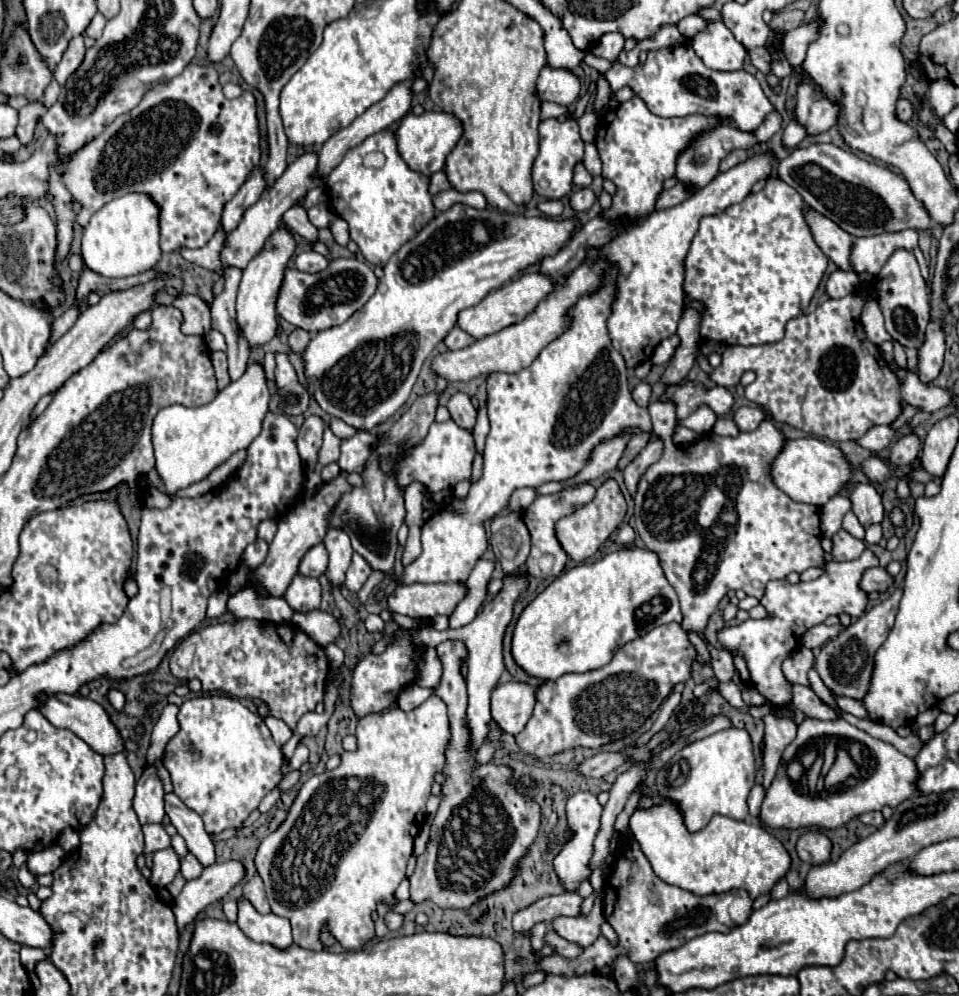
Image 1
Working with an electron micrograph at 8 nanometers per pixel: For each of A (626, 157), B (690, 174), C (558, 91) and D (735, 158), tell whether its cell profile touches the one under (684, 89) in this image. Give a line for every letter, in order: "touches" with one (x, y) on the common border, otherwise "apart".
A: touches (675, 116)
B: touches (746, 130)
C: apart
D: apart

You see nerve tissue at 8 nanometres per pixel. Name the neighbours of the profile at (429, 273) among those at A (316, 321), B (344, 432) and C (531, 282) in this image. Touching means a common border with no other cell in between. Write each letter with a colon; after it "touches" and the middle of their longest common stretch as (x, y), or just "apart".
A: touches (352, 314)
B: touches (346, 422)
C: touches (486, 295)

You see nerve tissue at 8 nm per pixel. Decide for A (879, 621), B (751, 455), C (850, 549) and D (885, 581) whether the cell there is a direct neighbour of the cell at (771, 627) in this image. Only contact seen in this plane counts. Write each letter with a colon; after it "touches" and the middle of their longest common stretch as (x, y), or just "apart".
A: touches (864, 612)
B: touches (769, 581)
C: touches (850, 559)
D: touches (862, 578)

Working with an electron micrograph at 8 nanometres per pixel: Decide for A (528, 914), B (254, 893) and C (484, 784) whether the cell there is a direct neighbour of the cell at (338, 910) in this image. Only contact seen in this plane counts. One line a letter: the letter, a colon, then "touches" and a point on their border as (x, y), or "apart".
A: apart
B: touches (265, 890)
C: touches (448, 727)

